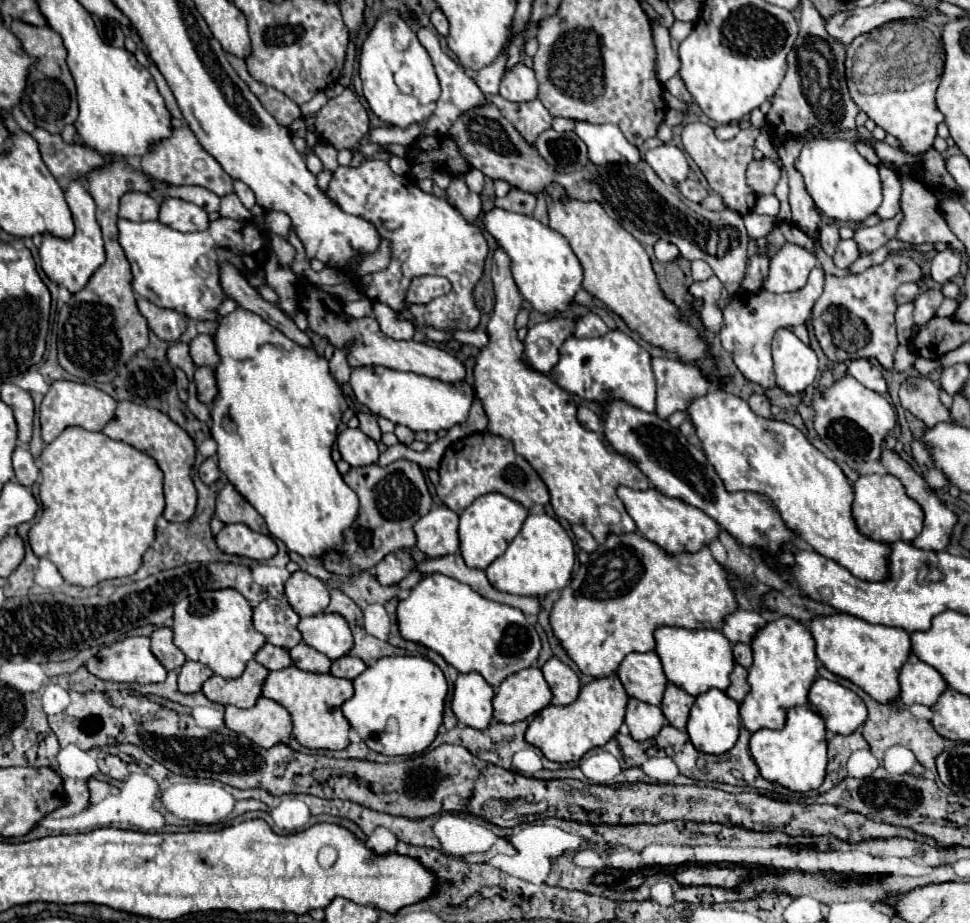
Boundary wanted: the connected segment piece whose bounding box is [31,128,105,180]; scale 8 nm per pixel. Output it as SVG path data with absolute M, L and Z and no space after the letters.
M35 128L31 135L39 144L39 152L43 152L45 166L55 178L65 176L69 180L75 180L91 172L91 168L105 164L105 158L101 154L95 154L89 146L65 144L61 136L51 136L43 128Z

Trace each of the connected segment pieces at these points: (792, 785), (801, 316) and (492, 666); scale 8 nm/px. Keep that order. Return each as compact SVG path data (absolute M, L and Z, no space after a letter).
M805 706L787 710L785 726L779 730L761 728L751 736L749 750L763 778L777 782L793 792L809 792L821 786L827 766L827 740L823 718Z
M821 266L811 270L807 280L807 288L803 292L793 294L773 294L767 290L761 292L741 292L735 294L733 300L723 308L723 324L721 324L721 342L727 352L731 352L737 368L751 382L761 384L763 388L775 386L773 360L771 360L771 338L777 328L783 326L803 326L811 318L811 310L823 292L825 272Z
M439 572L423 576L419 584L409 590L409 596L405 600L399 600L397 626L399 626L399 634L405 640L411 640L411 642L423 644L425 648L435 650L457 672L473 672L473 670L479 672L493 688L497 688L509 674L533 666L541 652L539 636L535 628L525 620L525 614L521 610L487 600L477 592L473 592L467 584L461 584L459 580Z

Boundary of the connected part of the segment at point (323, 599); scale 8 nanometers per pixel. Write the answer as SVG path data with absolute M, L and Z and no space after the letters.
M303 570L293 572L285 582L285 596L301 618L321 614L329 606L329 590L325 584Z

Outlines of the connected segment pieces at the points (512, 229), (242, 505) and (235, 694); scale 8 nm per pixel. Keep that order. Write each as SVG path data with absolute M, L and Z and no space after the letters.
M493 208L483 214L485 230L495 238L497 244L511 258L511 274L521 296L539 312L563 312L571 306L575 292L581 288L583 270L573 254L569 242L549 226L541 224L533 216Z
M225 484L223 490L217 494L217 504L215 504L215 516L223 524L233 524L233 522L243 522L251 530L259 534L269 534L265 520L261 514L243 498L231 484Z
M255 660L247 662L245 672L239 678L221 678L217 674L213 674L201 688L201 692L217 704L233 704L237 708L251 708L257 698L261 696L261 686L263 680L267 678L269 670L263 668L261 664L257 664Z

